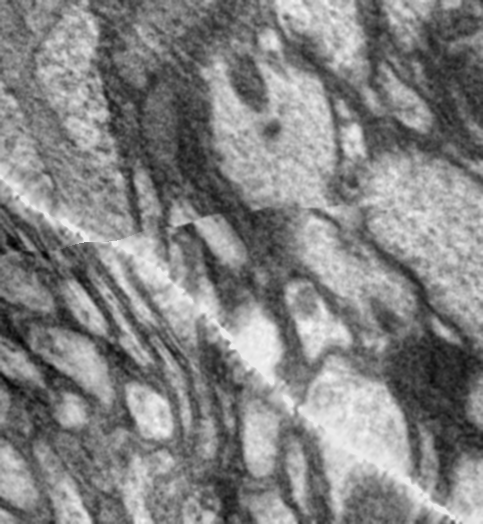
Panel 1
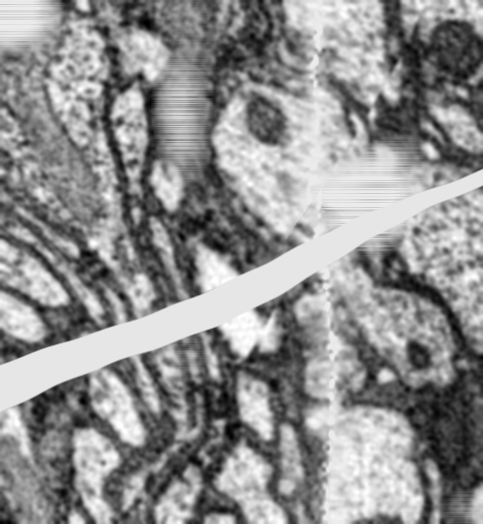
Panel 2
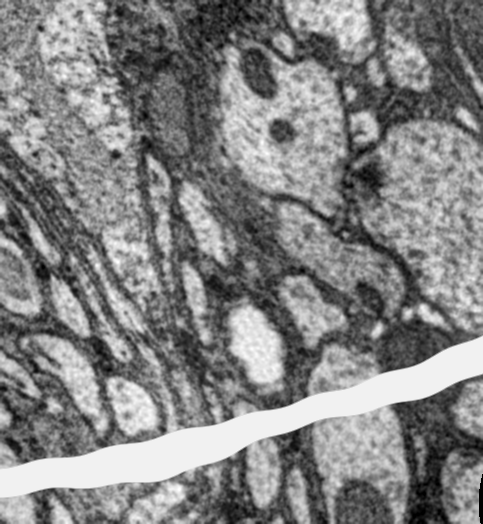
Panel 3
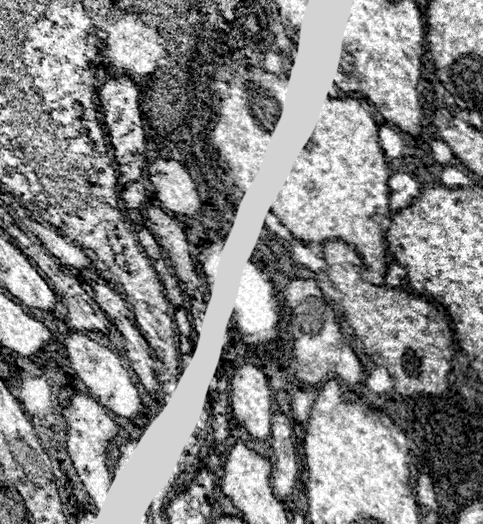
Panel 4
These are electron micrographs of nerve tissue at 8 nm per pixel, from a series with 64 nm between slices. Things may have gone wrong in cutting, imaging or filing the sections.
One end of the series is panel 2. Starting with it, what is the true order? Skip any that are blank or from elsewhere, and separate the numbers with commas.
2, 4, 1, 3

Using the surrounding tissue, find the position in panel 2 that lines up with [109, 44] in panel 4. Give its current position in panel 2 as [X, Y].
[120, 62]

